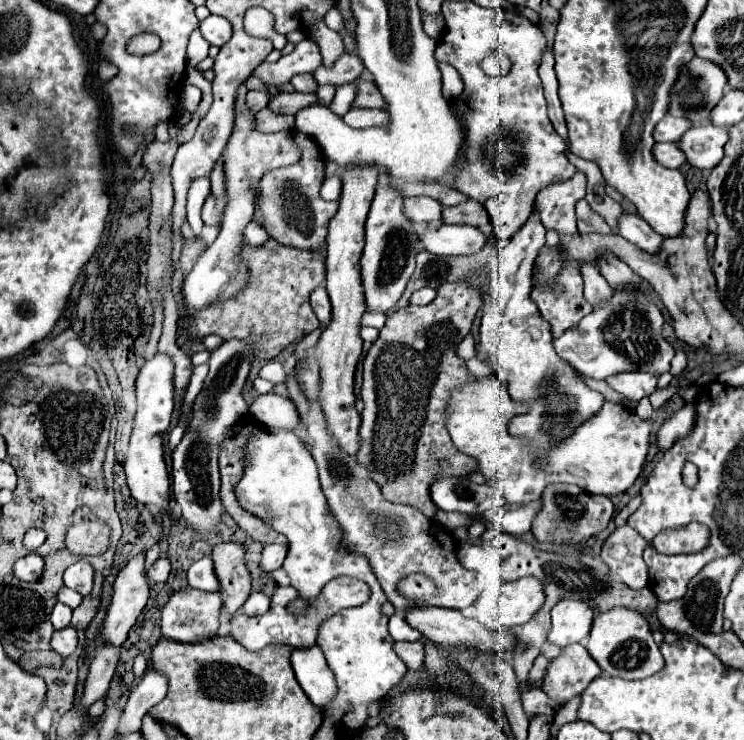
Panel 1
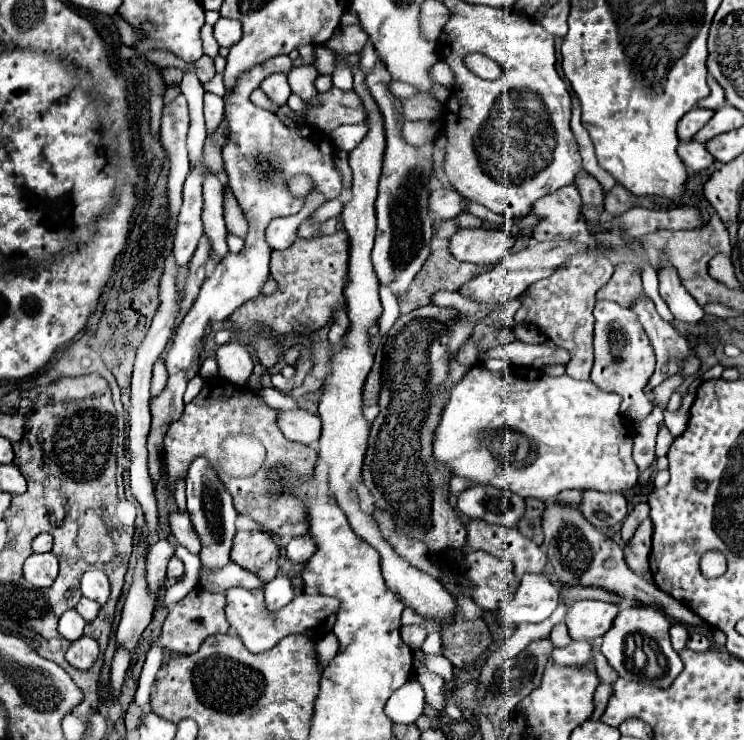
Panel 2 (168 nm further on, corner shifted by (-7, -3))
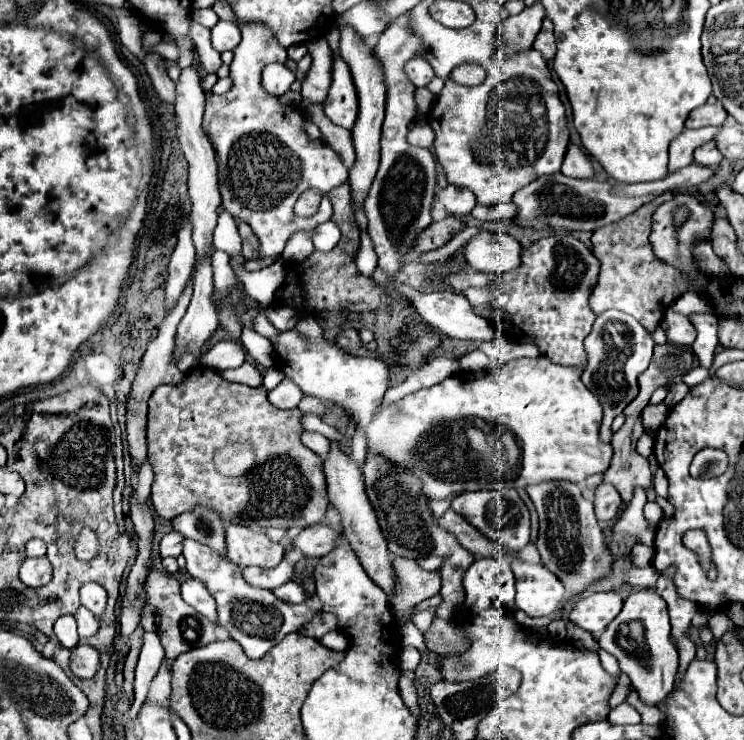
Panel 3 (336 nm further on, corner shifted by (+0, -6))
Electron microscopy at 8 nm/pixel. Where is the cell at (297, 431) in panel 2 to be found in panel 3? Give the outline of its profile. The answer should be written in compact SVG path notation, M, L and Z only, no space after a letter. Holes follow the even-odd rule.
M305 431L303 435L301 435L301 441L311 449L311 451L315 451L319 457L327 457L327 453L329 453L329 439L327 437L323 437L321 433L313 433L313 431Z

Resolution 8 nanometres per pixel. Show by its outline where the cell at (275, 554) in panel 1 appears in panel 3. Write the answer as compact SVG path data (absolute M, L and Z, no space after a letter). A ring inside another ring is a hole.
M311 525L301 531L301 535L293 541L297 549L301 549L307 557L323 557L333 551L341 531L331 525Z

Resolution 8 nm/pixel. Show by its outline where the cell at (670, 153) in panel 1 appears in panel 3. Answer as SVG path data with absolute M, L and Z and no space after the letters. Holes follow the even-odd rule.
M711 139L709 143L697 147L697 151L695 151L695 161L697 161L699 165L705 165L705 167L713 167L713 169L715 169L715 167L721 163L721 159L723 159L723 155L721 155L721 151L717 149L715 139Z

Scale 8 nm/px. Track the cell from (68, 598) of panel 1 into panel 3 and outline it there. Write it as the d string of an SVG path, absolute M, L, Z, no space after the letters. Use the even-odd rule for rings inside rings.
M79 607L75 619L77 619L77 623L79 623L79 637L93 637L93 635L97 633L99 621L97 621L97 617L95 617L89 609Z

